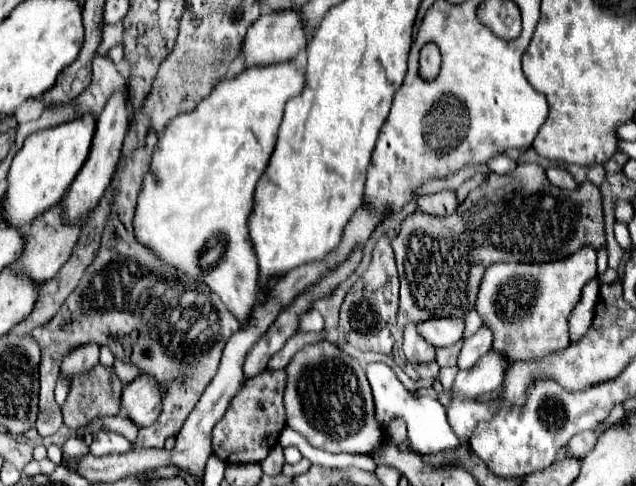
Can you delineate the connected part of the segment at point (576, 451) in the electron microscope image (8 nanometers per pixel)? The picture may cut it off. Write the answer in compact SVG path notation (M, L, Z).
M602 424L596 426L596 428L592 428L592 430L588 430L588 432L576 434L576 436L568 442L568 454L570 454L570 456L584 458L586 452L596 446L596 440L600 438L600 428L602 428Z

